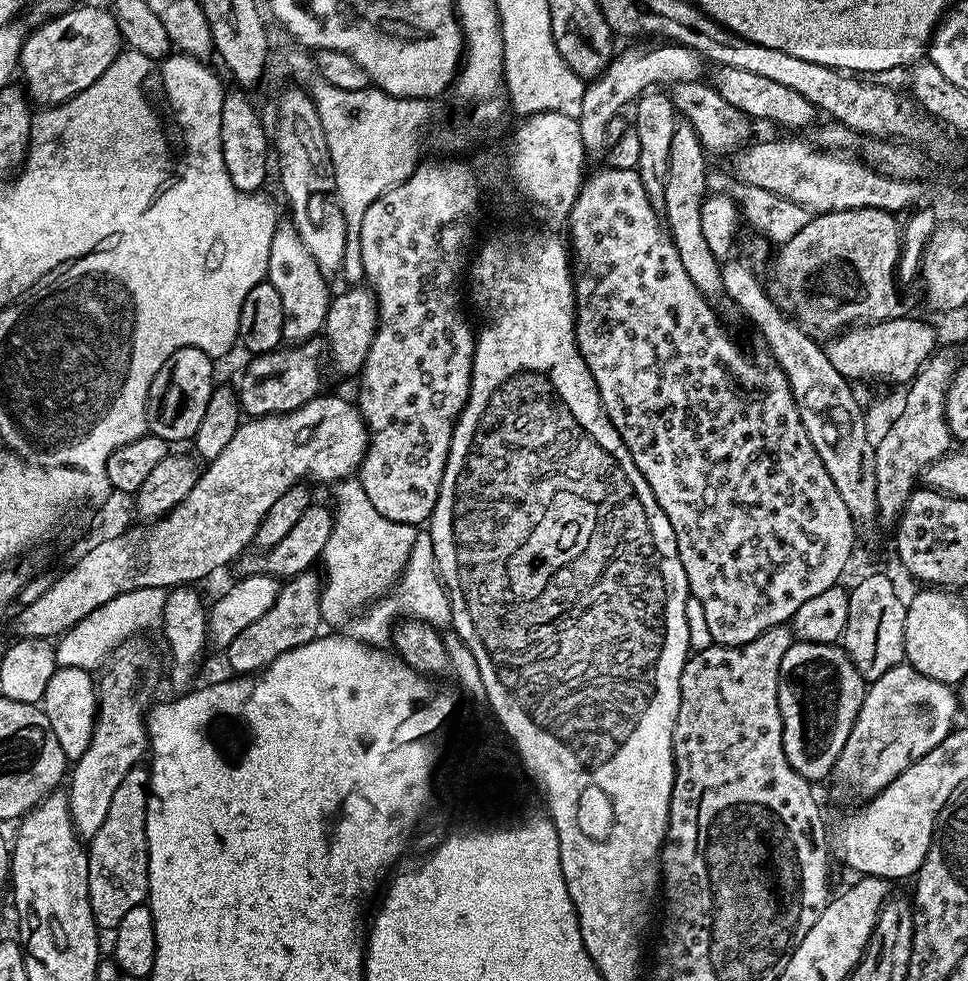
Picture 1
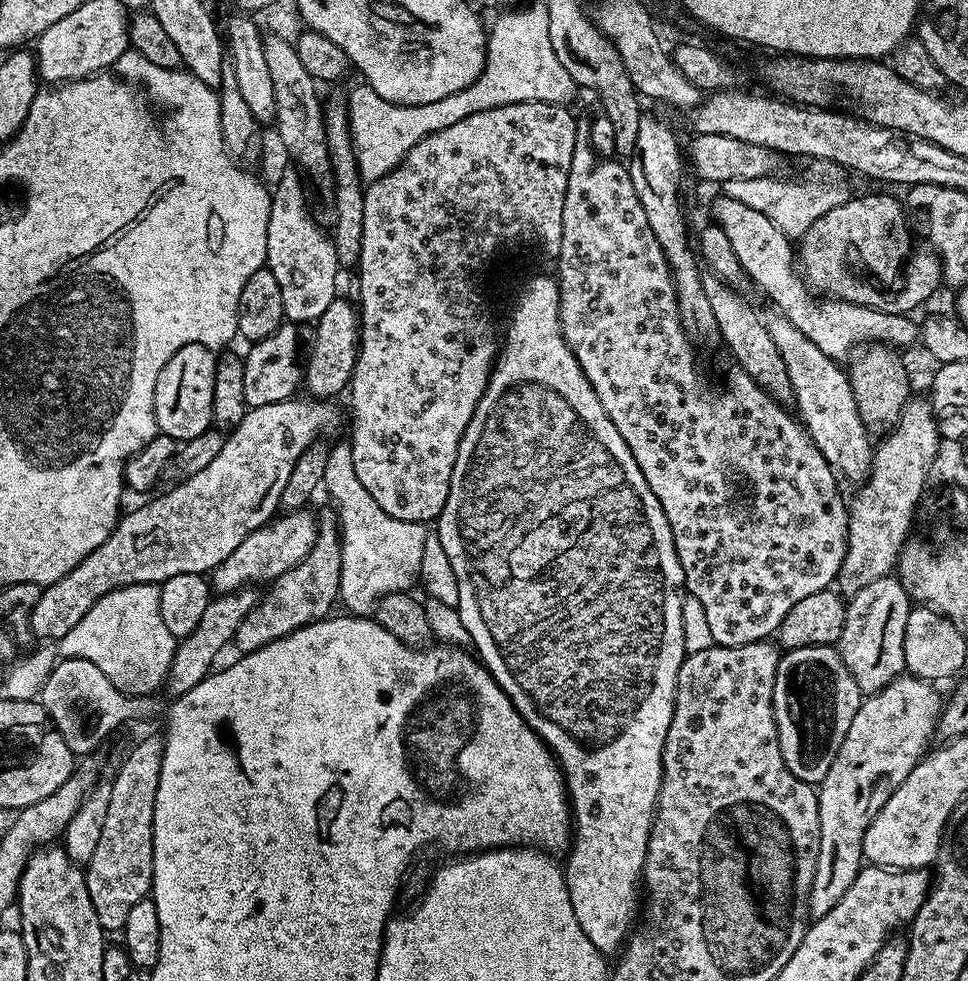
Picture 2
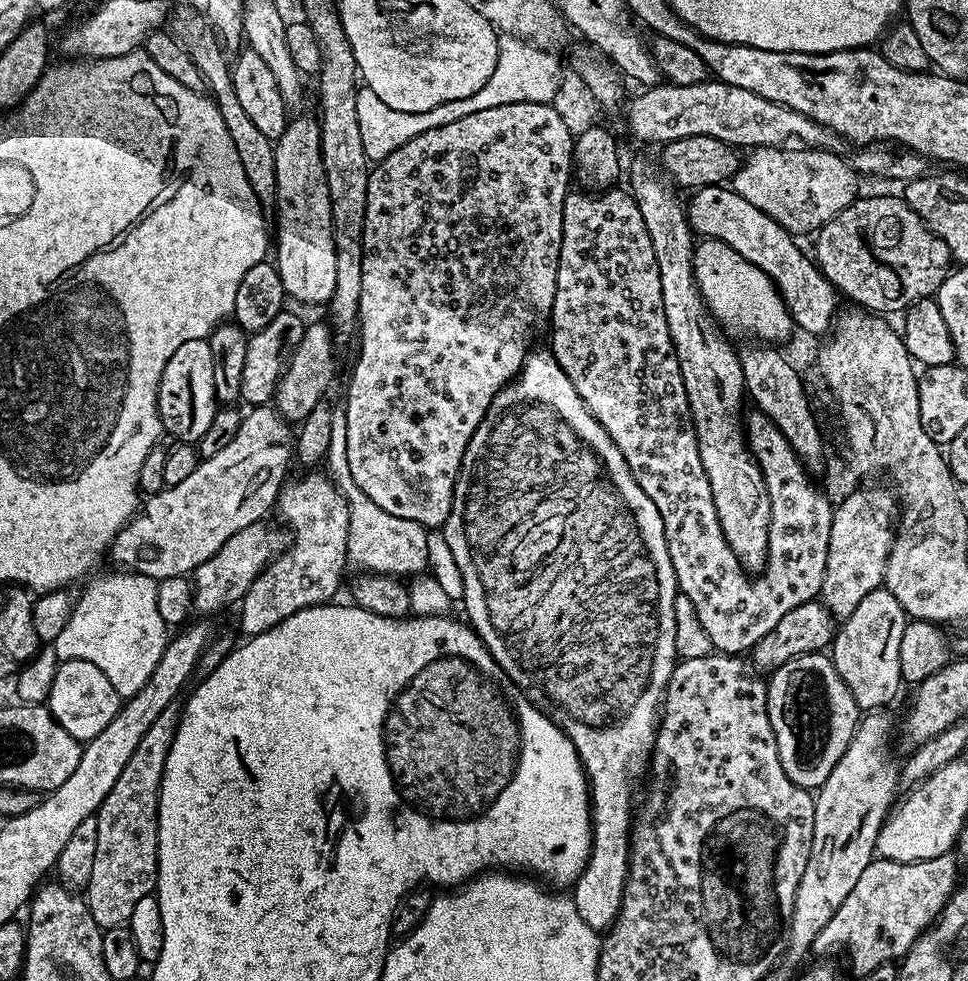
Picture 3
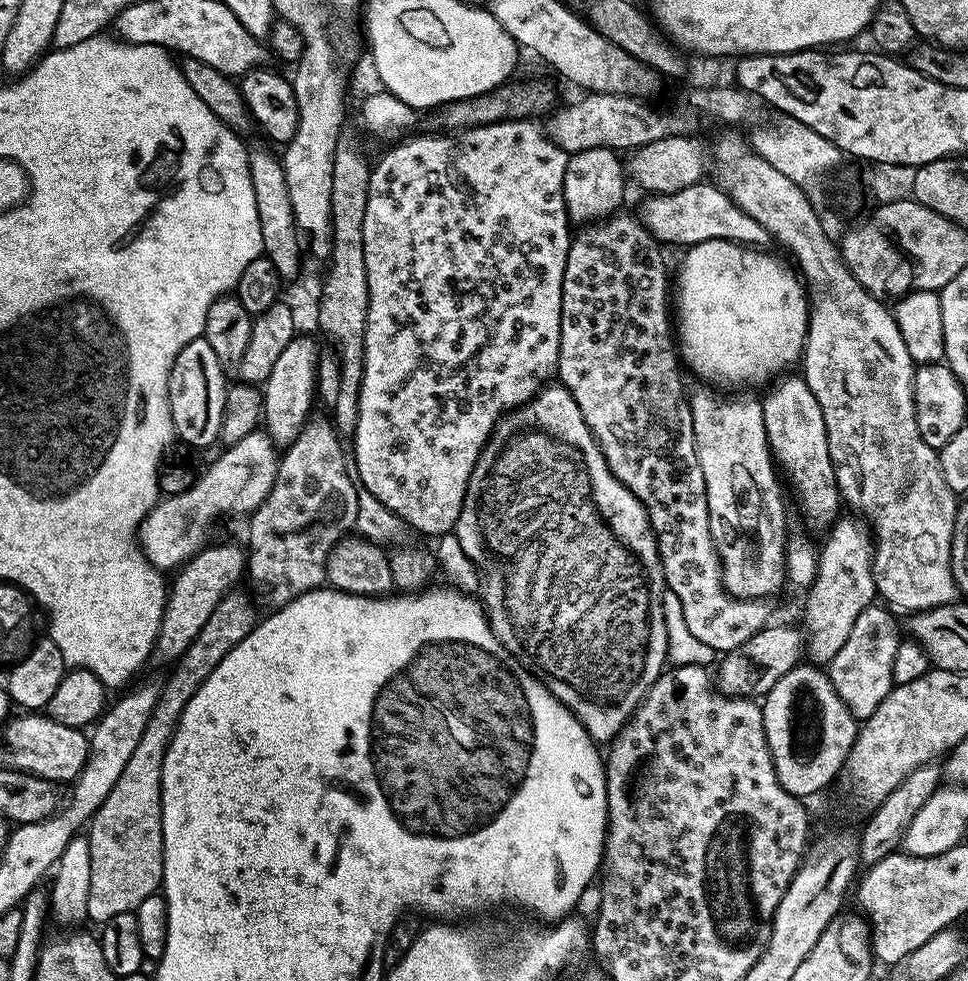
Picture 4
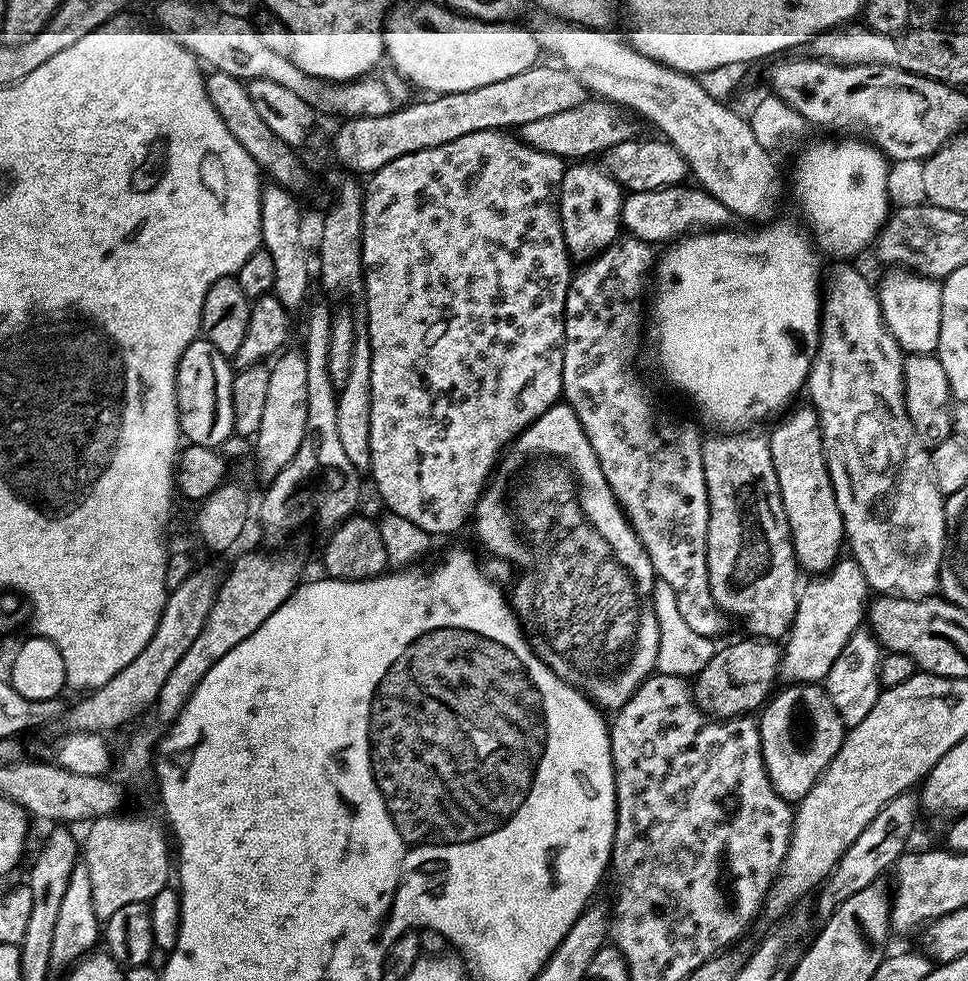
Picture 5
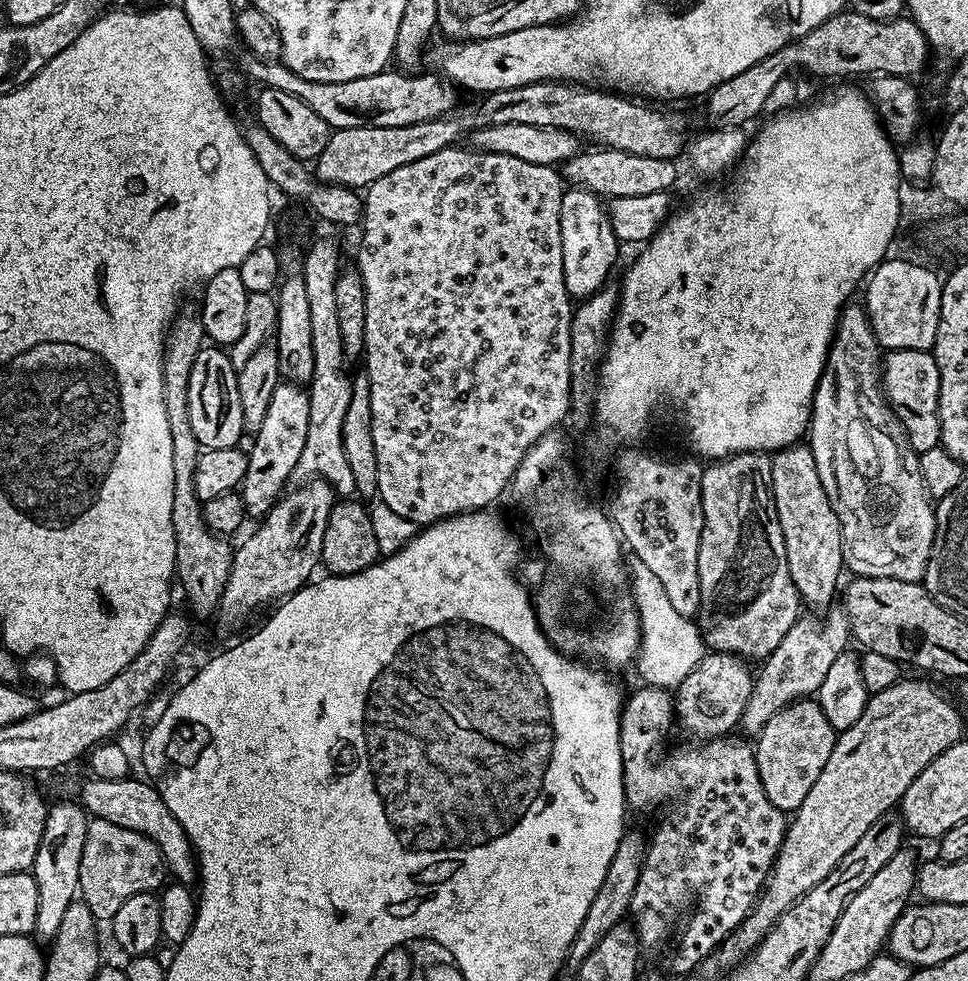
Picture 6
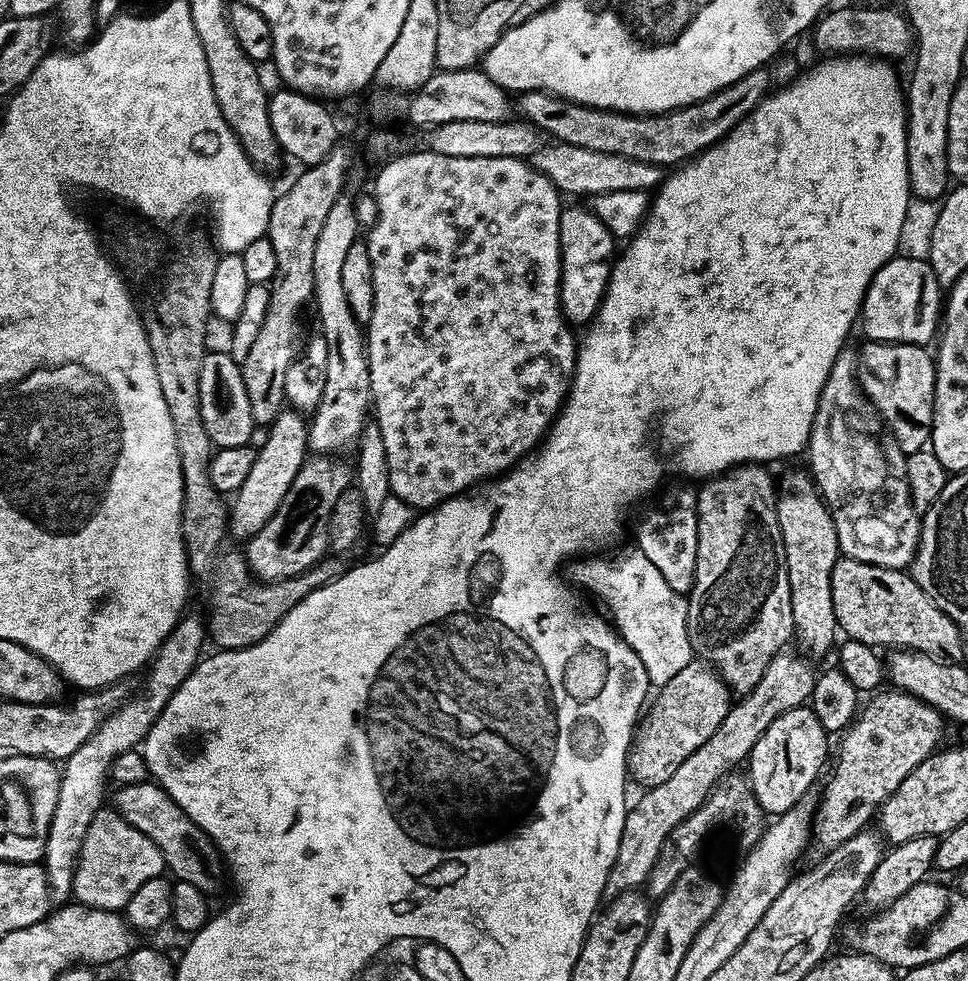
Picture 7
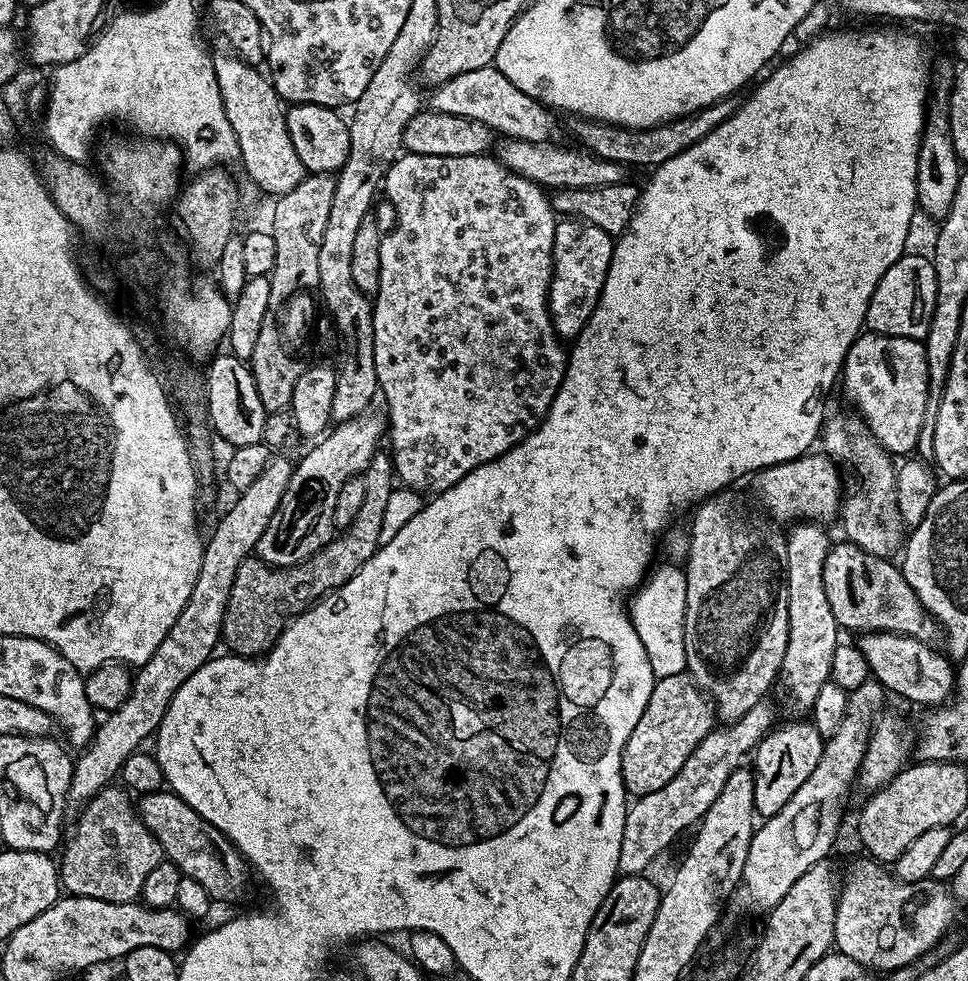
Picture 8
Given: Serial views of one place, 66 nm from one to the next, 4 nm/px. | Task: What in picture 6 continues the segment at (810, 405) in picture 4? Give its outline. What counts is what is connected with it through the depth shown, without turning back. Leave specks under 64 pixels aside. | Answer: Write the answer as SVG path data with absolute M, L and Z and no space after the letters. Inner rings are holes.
M797 442L789 448L779 448L771 453L774 504L777 507L778 522L785 538L786 561L790 577L800 595L801 601L812 608L824 610L832 599L837 599L840 571L845 571L842 526L826 490L822 490L822 478L818 478L818 465L807 443ZM840 584L840 585L839 585ZM836 587L837 592L836 592ZM828 604L828 605L827 605Z

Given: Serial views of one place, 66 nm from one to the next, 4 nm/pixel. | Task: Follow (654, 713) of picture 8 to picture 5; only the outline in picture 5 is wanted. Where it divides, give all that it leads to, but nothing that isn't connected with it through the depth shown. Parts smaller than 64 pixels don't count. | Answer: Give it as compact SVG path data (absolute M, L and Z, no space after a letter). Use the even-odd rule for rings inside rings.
M745 639L736 640L733 644L726 645L725 648L723 646L717 647L710 662L701 672L696 673L694 677L694 703L705 717L730 720L733 716L746 716L755 713L773 695L774 689L777 687L776 680L778 681L780 676L781 645L771 639Z

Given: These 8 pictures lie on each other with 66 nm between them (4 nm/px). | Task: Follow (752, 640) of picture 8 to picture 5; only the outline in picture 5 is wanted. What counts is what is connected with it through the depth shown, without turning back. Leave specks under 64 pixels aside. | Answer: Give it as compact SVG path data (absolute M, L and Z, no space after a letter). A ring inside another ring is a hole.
M754 433L716 434L720 436L707 437L701 443L710 506L706 532L707 577L710 578L711 597L725 615L742 618L747 633L753 637L780 640L792 627L797 610L800 594L795 581L799 571L770 446L767 437Z

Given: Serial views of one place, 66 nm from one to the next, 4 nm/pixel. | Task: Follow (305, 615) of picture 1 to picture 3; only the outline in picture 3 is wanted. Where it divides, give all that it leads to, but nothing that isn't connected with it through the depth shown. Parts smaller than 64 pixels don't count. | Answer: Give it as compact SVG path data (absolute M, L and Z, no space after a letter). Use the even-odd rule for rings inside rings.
M312 470L305 480L289 479L280 489L275 511L292 527L296 541L254 578L238 605L240 628L245 637L257 636L278 626L290 614L315 604L327 604L340 588L340 575L349 563L347 542L350 534L350 506L335 481L323 471Z

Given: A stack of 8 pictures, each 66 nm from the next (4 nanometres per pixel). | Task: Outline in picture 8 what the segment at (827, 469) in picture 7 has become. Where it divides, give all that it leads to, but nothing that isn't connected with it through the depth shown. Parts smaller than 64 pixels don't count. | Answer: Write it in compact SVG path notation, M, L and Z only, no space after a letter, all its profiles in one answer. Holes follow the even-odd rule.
M836 412L827 417L822 425L822 444L824 440L823 455L831 456L837 465L852 471L852 485L847 485L840 501L838 521L844 531L843 539L849 544L856 544L866 554L874 556L891 557L892 551L899 549L902 544L902 521L896 506L896 470L897 465L893 457L885 448L872 437L872 431L865 426L864 421L854 414L847 416L844 412Z

